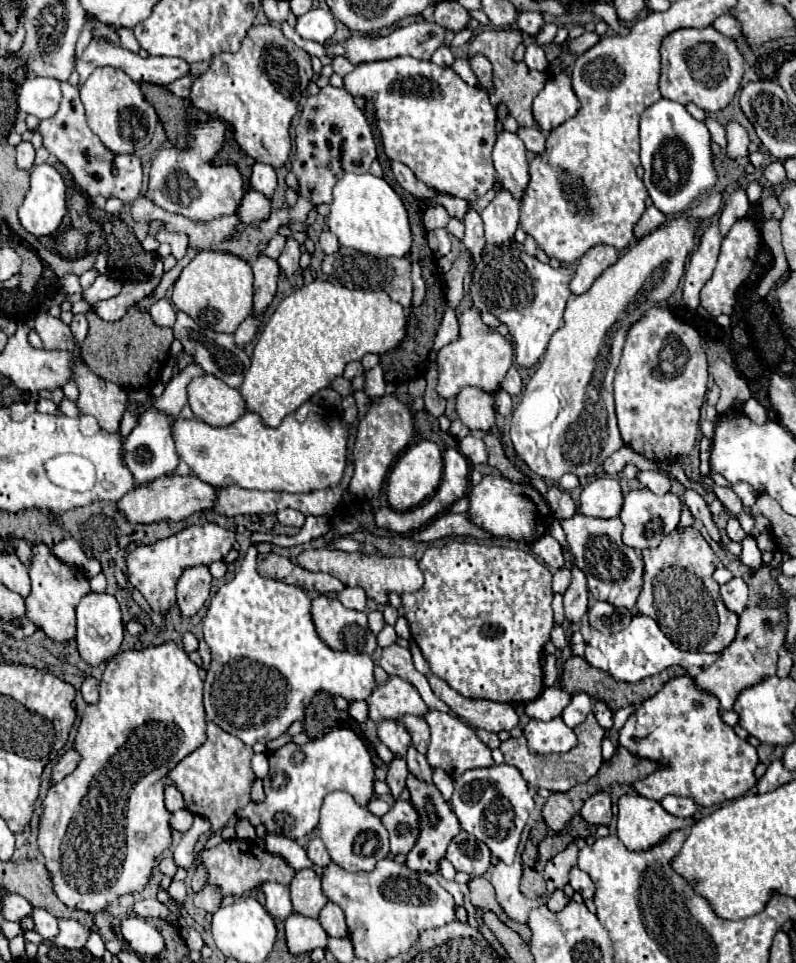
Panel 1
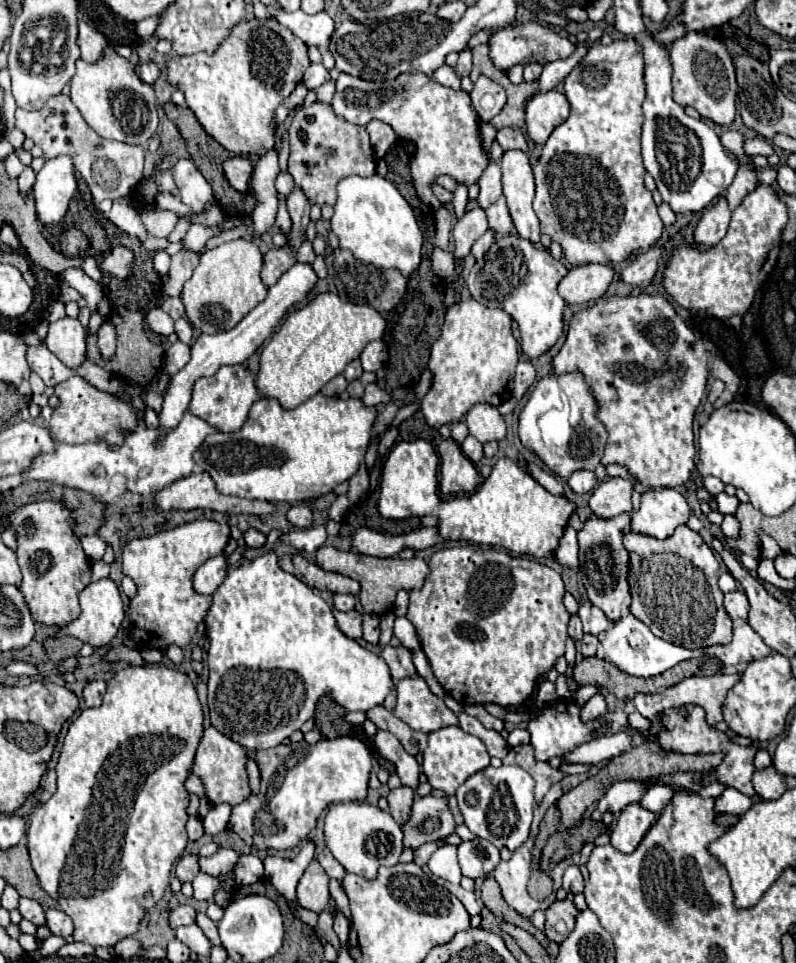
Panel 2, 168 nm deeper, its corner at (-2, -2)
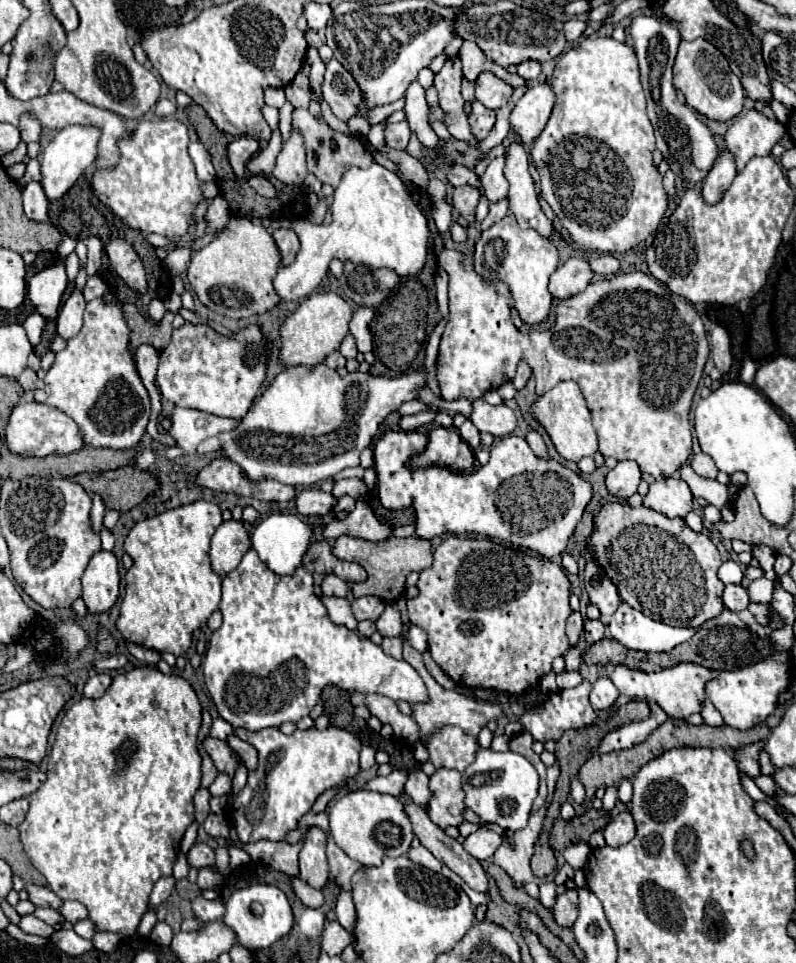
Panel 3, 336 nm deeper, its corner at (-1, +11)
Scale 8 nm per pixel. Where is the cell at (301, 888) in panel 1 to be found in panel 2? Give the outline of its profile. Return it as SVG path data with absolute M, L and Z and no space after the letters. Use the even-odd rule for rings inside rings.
M316 859L306 867L302 879L298 881L298 903L300 907L316 913L328 909L330 903L328 875L322 871Z

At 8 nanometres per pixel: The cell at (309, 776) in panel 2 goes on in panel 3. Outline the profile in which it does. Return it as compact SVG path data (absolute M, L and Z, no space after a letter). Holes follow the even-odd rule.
M329 726L327 730L297 730L291 736L285 736L279 728L267 728L261 732L249 732L245 728L237 728L235 734L255 746L259 754L257 768L249 772L245 788L233 798L229 808L229 822L235 826L235 832L243 844L251 844L257 840L271 840L281 842L289 830L295 830L301 816L305 816L315 800L329 788L343 784L347 778L355 778L359 772L359 750L361 742L347 730Z

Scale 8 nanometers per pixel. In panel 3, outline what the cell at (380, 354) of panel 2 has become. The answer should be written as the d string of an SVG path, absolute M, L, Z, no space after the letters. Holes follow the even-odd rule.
M359 308L349 322L349 334L355 338L357 350L363 354L373 350L373 336L369 330L369 322L373 320L373 316L375 312L371 308Z

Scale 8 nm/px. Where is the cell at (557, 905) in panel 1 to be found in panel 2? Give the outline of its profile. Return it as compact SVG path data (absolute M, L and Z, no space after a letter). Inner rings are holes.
M570 899L564 901L554 901L546 909L546 937L560 943L562 939L568 937L568 933L574 929L574 919L578 915L578 909Z

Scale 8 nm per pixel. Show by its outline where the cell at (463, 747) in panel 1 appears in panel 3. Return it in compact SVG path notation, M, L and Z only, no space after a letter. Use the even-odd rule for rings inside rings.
M445 726L429 736L429 754L435 768L453 768L463 772L475 758L477 738L465 734L457 726Z

